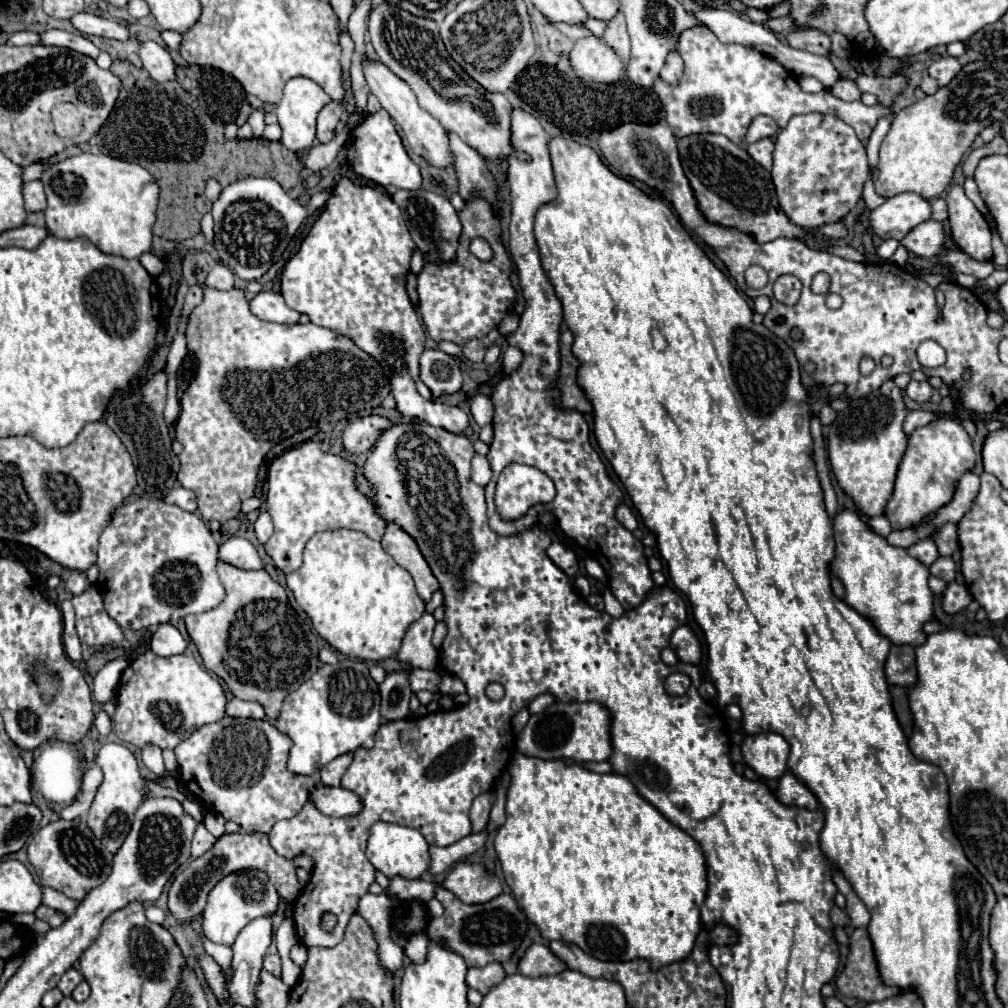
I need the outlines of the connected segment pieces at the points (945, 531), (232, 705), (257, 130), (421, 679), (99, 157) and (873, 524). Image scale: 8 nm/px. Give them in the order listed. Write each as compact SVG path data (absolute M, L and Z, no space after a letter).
M945 524L940 529L934 541L936 545L938 545L940 556L952 556L953 552L959 548L959 540L957 540L957 524Z
M233 698L225 706L225 714L233 718L265 718L263 706L257 702L245 702L239 698Z
M253 110L253 112L251 112L251 128L253 128L253 136L255 136L255 138L259 138L261 132L263 132L263 128L265 128L263 116L265 116L263 110Z
M411 670L409 672L409 686L413 692L419 692L419 690L429 690L429 692L439 692L439 682L441 682L441 676L437 670Z
M79 154L49 164L39 178L47 196L47 230L63 240L87 238L105 254L139 258L153 246L153 222L159 186L139 164L105 154Z
M885 516L869 518L869 520L867 520L867 524L869 524L869 528L871 528L873 532L877 532L877 534L879 534L879 536L883 536L883 538L887 538L887 536L889 536L889 532L891 532L891 524L889 524L889 520L887 520Z

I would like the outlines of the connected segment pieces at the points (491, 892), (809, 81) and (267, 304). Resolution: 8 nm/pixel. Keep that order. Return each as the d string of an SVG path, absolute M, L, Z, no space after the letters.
M457 864L441 884L465 904L485 904L501 894L501 884L495 874L489 874L479 864Z
M799 76L797 80L805 92L821 92L823 90L823 84L819 80L813 80L811 76Z
M259 292L251 302L249 302L251 312L265 320L265 322L275 322L275 324L295 324L299 322L299 312L289 308L283 300L281 294L275 292Z

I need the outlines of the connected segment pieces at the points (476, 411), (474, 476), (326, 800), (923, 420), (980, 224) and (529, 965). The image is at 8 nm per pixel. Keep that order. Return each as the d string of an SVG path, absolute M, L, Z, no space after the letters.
M477 394L477 396L471 400L471 414L473 414L473 418L475 418L475 422L477 422L479 426L491 424L491 418L493 418L493 404L491 404L489 396Z
M475 454L471 460L471 480L479 486L485 486L491 480L491 468L485 456Z
M317 782L313 792L309 792L309 800L315 804L315 808L321 814L327 814L333 818L353 816L361 810L361 802L353 792L345 788L329 788L321 782Z
M913 410L913 412L909 412L909 414L907 414L907 418L905 418L905 422L903 422L903 432L905 432L905 434L911 434L915 428L929 424L933 418L937 418L937 416L935 416L935 412Z
M951 186L945 194L949 226L955 244L975 260L991 260L991 230L975 204L965 196L963 186Z
M531 944L525 956L517 964L517 972L531 978L559 974L563 970L565 970L565 964L545 944Z

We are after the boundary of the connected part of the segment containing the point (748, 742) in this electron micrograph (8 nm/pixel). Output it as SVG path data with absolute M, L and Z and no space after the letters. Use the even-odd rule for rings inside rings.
M769 732L747 736L741 744L741 750L747 766L751 766L765 780L781 778L787 770L789 744L779 734Z

